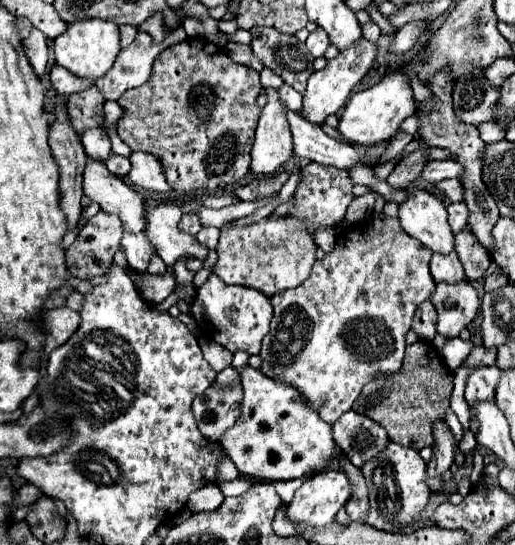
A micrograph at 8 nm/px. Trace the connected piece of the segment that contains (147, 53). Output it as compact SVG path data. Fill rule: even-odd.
M175 28L173 32L169 32L169 36L165 36L163 42L155 44L149 34L139 32L137 38L125 50L119 52L113 68L103 78L99 78L95 86L105 96L105 100L119 100L119 96L127 88L141 86L143 82L149 80L151 66L165 48L183 42L185 38L187 38L185 30Z

